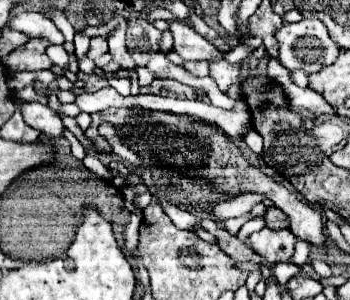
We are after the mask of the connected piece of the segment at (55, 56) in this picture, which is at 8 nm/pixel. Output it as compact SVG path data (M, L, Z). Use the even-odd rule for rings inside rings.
M50 45L50 47L46 49L46 55L48 55L48 59L50 59L54 65L58 65L58 67L68 67L68 53L64 51L62 45Z

